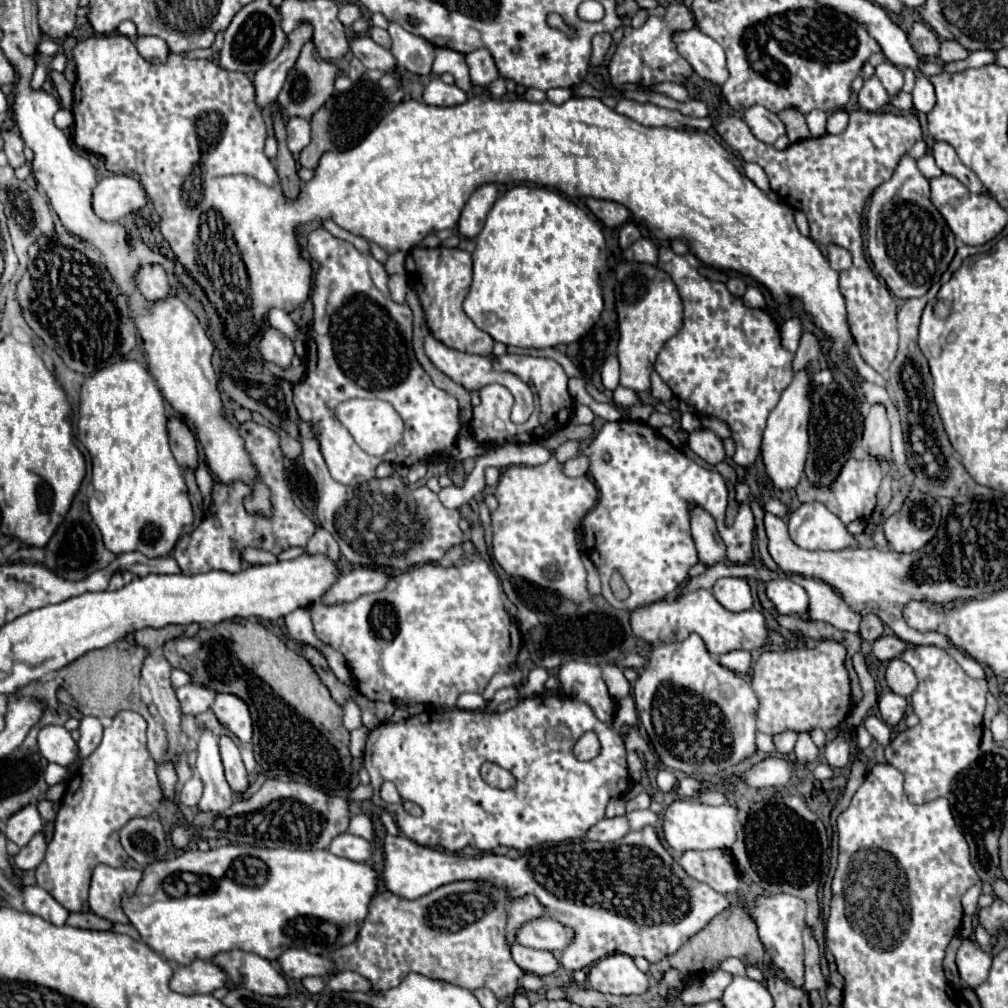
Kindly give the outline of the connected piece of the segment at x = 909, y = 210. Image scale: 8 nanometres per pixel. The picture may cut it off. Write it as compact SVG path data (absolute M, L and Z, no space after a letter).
M908 153L900 159L892 179L874 189L866 213L868 253L874 269L884 277L888 289L900 297L922 297L934 283L940 281L956 255L954 233L930 201L930 181L916 167L916 159Z

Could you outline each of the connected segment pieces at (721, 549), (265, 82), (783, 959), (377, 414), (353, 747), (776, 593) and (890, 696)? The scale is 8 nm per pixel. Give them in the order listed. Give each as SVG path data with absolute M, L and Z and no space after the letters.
M702 509L692 511L692 537L694 537L698 559L702 565L712 567L726 559L726 547L716 531L716 523Z
M308 21L300 23L290 35L286 35L286 43L284 43L282 51L278 53L278 57L268 61L262 69L256 71L254 87L256 87L258 107L266 107L276 101L276 97L286 81L286 75L294 67L302 47L312 39L312 33L314 33L314 29Z
M774 895L758 897L756 903L748 905L750 915L756 919L758 935L766 947L766 953L772 957L772 963L786 973L786 981L792 987L804 987L804 963L802 963L802 931L804 931L804 911L806 903L794 895Z
M350 399L340 403L334 409L334 417L350 431L350 435L356 439L356 443L370 453L386 453L392 447L396 447L396 441L402 439L404 425L400 423L400 417L392 409L390 403L378 401L378 399Z
M360 727L356 731L350 733L350 751L354 757L360 757L362 755L362 749L364 749L364 739L368 737L368 729L366 727Z
M776 579L766 583L766 597L782 615L800 615L808 609L808 593L788 579Z
M888 691L888 693L882 693L878 697L878 709L880 709L880 715L882 719L888 723L888 725L896 725L902 717L904 717L904 711L906 711L906 699Z

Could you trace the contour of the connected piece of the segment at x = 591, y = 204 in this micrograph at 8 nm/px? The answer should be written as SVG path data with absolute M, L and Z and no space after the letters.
M590 197L590 199L586 199L586 205L596 215L596 219L600 223L604 223L606 227L620 227L630 221L630 211L620 203Z

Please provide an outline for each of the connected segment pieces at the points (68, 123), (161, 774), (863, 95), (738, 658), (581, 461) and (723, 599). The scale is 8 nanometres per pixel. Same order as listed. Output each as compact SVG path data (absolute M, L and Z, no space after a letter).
M60 109L60 111L54 115L54 123L56 123L56 127L60 127L60 129L68 131L68 129L74 125L72 111L68 111L68 109Z
M168 759L164 763L158 763L156 767L156 775L164 793L164 799L174 799L174 789L178 783L178 773L176 773L176 761Z
M870 77L870 79L864 81L864 87L858 93L858 103L864 109L880 111L888 101L890 101L890 95L888 95L884 85L876 77Z
M730 651L730 653L724 653L718 657L718 663L738 675L748 675L750 673L750 665L752 665L752 659L750 659L750 653L748 651Z
M584 455L580 457L574 457L574 459L568 459L564 463L564 473L568 477L580 477L580 475L586 475L588 473L588 459Z
M724 577L718 579L712 587L716 601L726 607L728 611L748 611L752 609L752 595L750 585L746 579L740 577Z

